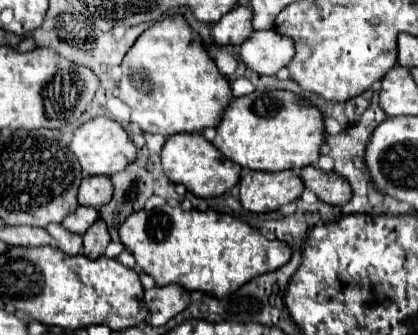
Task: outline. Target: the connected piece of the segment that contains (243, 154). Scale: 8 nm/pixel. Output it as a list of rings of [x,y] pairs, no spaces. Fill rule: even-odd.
[[[254,91],[238,97],[226,109],[222,123],[216,129],[214,145],[226,159],[234,163],[258,169],[258,171],[282,171],[302,169],[320,159],[320,147],[324,143],[324,115],[320,109],[292,91]]]

